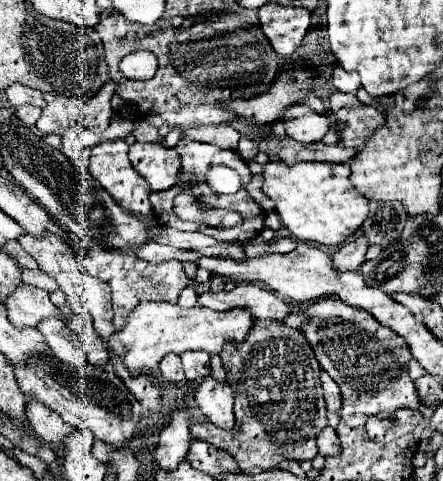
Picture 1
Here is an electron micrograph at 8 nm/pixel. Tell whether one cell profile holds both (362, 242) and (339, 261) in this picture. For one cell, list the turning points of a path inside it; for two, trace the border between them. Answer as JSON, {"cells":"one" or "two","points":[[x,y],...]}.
{"cells":"one","points":[[353,257]]}

